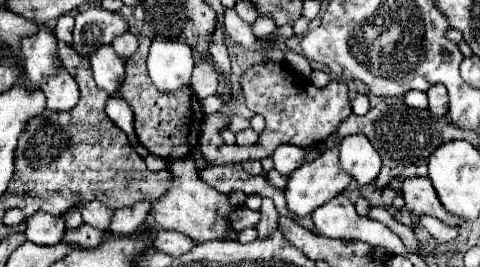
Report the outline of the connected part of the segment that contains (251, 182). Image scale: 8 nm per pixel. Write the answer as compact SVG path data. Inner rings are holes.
M213 165L207 169L199 169L197 175L199 175L199 179L203 179L207 185L213 185L221 193L241 191L247 195L259 193L263 197L271 197L277 211L283 215L283 207L285 207L283 191L267 185L263 175L257 175L257 177L247 175L241 165L219 165L219 167Z

